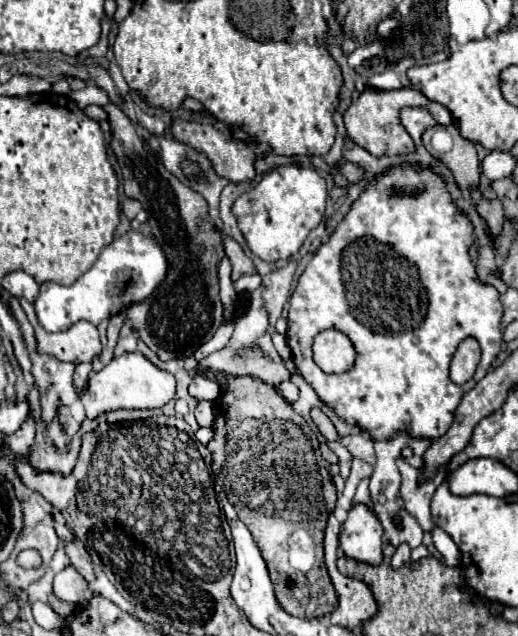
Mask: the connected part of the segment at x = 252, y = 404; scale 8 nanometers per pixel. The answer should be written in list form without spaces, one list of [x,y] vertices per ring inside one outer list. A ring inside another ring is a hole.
[[[239,376],[239,378],[229,378],[225,382],[225,394],[221,394],[215,400],[213,430],[215,430],[215,436],[207,444],[207,448],[213,456],[211,464],[213,464],[215,476],[223,482],[223,490],[229,500],[243,500],[241,504],[237,504],[239,520],[247,524],[249,532],[253,534],[263,554],[263,560],[267,562],[281,608],[299,618],[305,618],[309,614],[331,614],[337,608],[337,594],[323,562],[323,532],[327,526],[327,518],[335,508],[337,490],[329,474],[331,464],[323,460],[319,452],[319,442],[313,436],[309,424],[303,420],[303,416],[299,416],[291,408],[291,404],[285,402],[285,398],[271,384],[265,384],[251,376]],[[299,518],[301,518],[301,528],[305,528],[315,538],[317,560],[307,574],[289,568],[289,562],[287,562],[287,538],[297,530]]]

